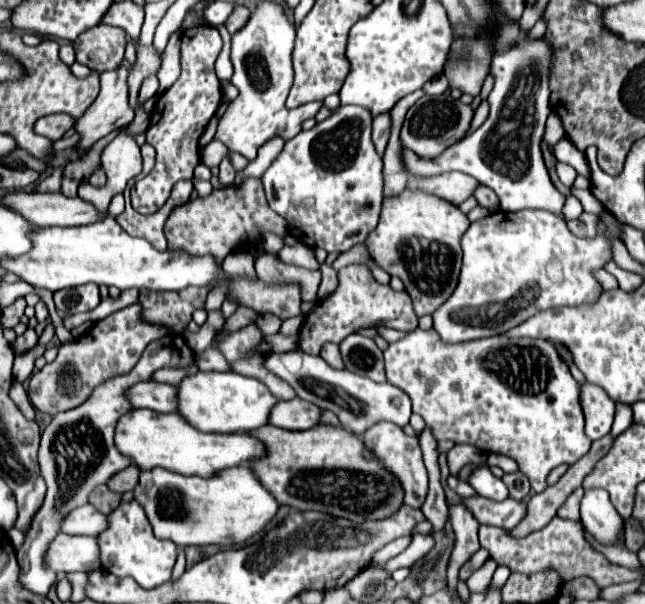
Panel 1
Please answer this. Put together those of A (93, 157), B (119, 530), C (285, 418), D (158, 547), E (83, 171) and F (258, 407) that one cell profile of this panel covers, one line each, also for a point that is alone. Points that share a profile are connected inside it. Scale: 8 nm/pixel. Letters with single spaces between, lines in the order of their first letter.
A E
B D
C
F

